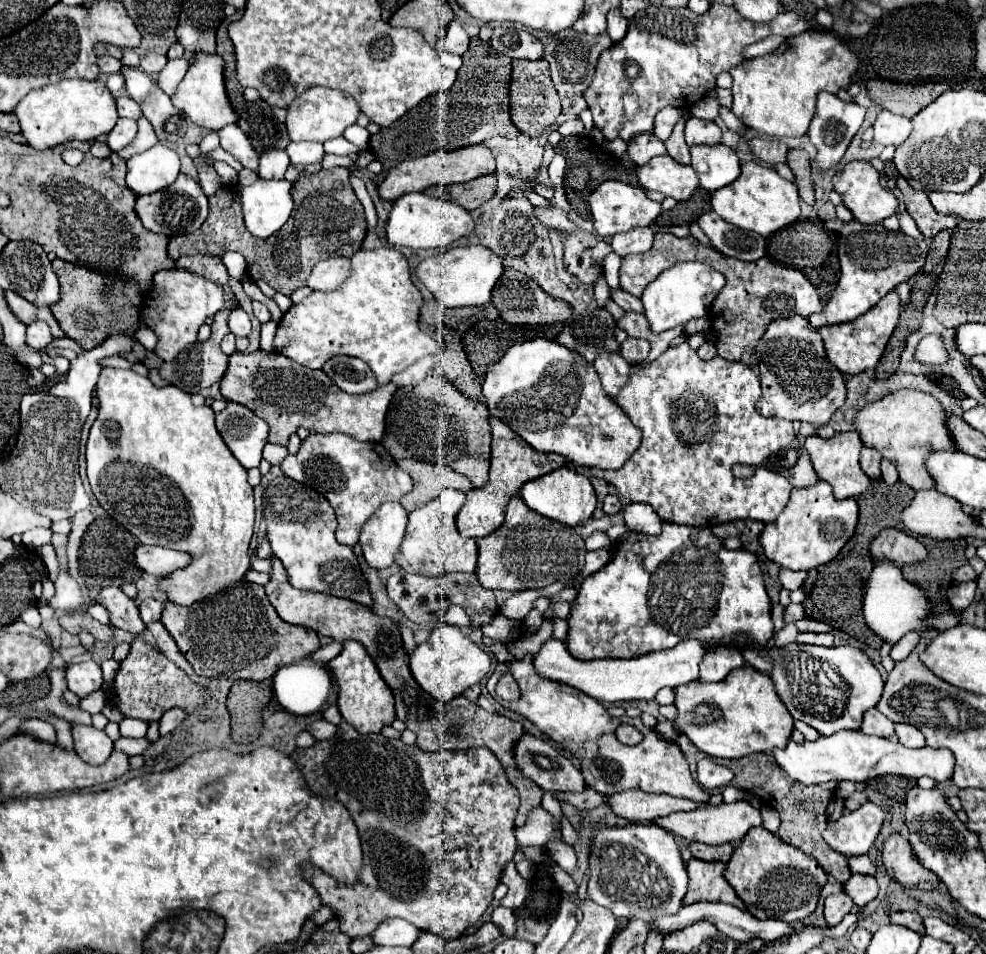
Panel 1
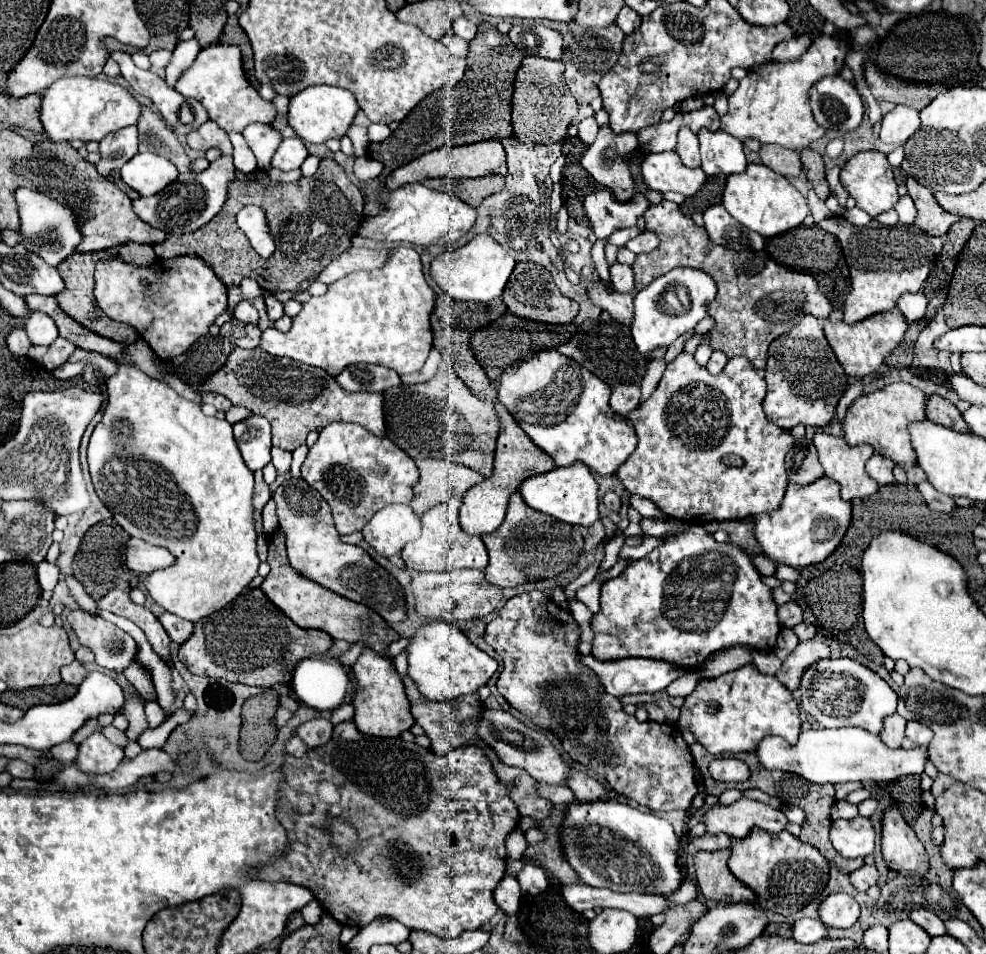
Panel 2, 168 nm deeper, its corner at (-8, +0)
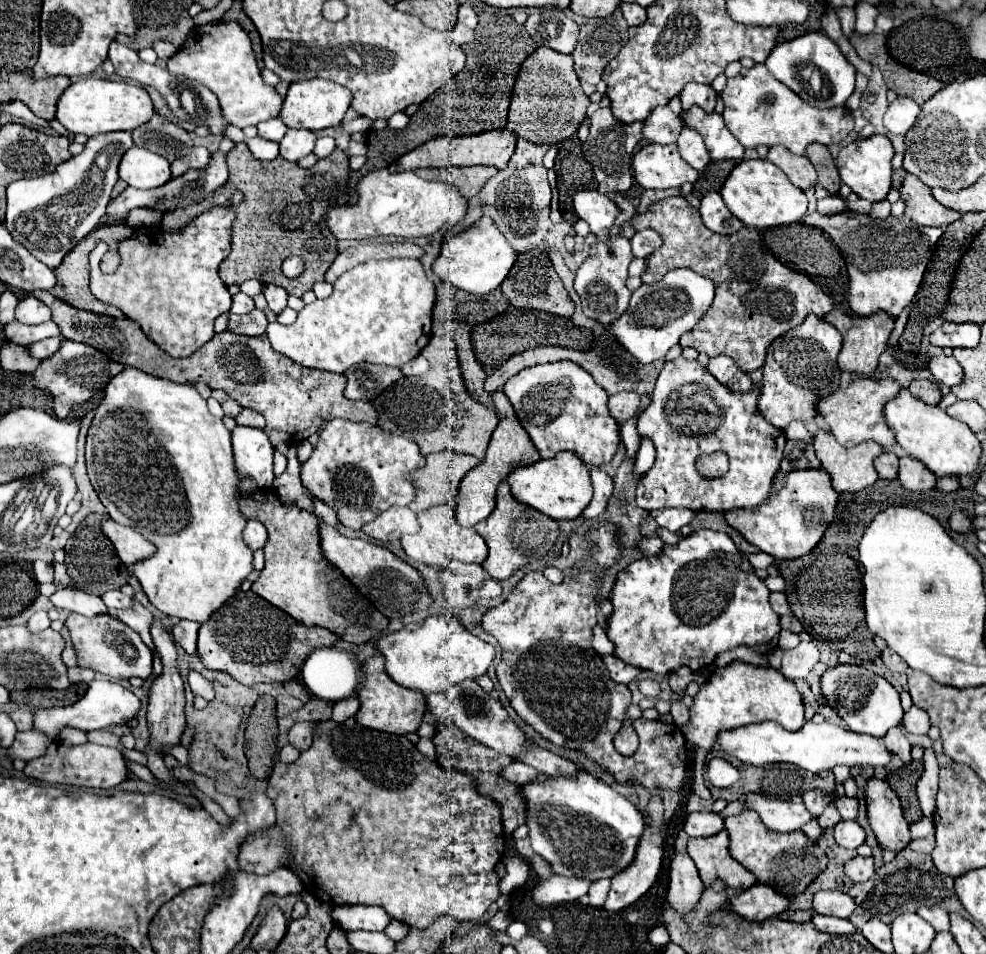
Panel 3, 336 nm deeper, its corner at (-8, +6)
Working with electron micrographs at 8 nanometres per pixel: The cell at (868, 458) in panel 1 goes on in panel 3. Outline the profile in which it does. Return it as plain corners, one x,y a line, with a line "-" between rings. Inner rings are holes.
880,453
874,459
874,467
880,479
896,479
898,477
898,457
894,453

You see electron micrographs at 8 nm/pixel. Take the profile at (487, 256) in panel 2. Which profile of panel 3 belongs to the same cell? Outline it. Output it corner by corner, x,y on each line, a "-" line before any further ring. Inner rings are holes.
484,215
466,231
458,233
458,235
450,235
444,241
440,255
432,265
432,271
440,279
452,283
454,287
458,287
466,293
482,295
486,291
494,291
500,287
500,283
506,279
514,261
516,261
516,251
506,241
506,237
498,231
496,223

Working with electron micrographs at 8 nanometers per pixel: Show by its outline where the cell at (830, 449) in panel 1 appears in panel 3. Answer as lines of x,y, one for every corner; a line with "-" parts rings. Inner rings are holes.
820,429
816,433
816,437
814,437
814,449
816,449
816,457
822,463
822,469
828,471
828,475
832,477
832,487
838,493
844,493
844,491
850,491
850,493
860,491
860,489
872,485
878,479
878,473
876,473
874,465
872,465
872,461
874,461
876,455
882,453
882,447
878,443
874,443
874,441
866,441
866,443
860,443
860,445
856,445
852,449
846,449
846,447
842,447
834,439
832,433

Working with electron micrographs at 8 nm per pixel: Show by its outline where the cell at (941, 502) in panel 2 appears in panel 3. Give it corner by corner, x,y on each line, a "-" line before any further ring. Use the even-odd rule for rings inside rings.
902,457
900,483
904,487
914,487
914,491
930,491
936,489
936,475
924,463
910,457

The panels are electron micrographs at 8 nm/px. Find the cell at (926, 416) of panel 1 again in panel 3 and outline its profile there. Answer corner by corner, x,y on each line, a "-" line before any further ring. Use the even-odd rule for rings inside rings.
856,377
848,387
838,387
834,393
822,397
816,403
816,413
828,423
828,429
844,447
856,447
862,441
876,441
884,449
892,447
894,433
890,431
886,419
882,417
882,407
886,401
896,397
900,391
900,385
892,379
860,379

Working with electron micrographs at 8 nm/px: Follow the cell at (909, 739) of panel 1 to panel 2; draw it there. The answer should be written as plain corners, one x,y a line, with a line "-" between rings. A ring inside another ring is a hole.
908,721
906,725
906,737
916,743
916,745
928,745
932,741
932,733
926,725
918,723
918,721

